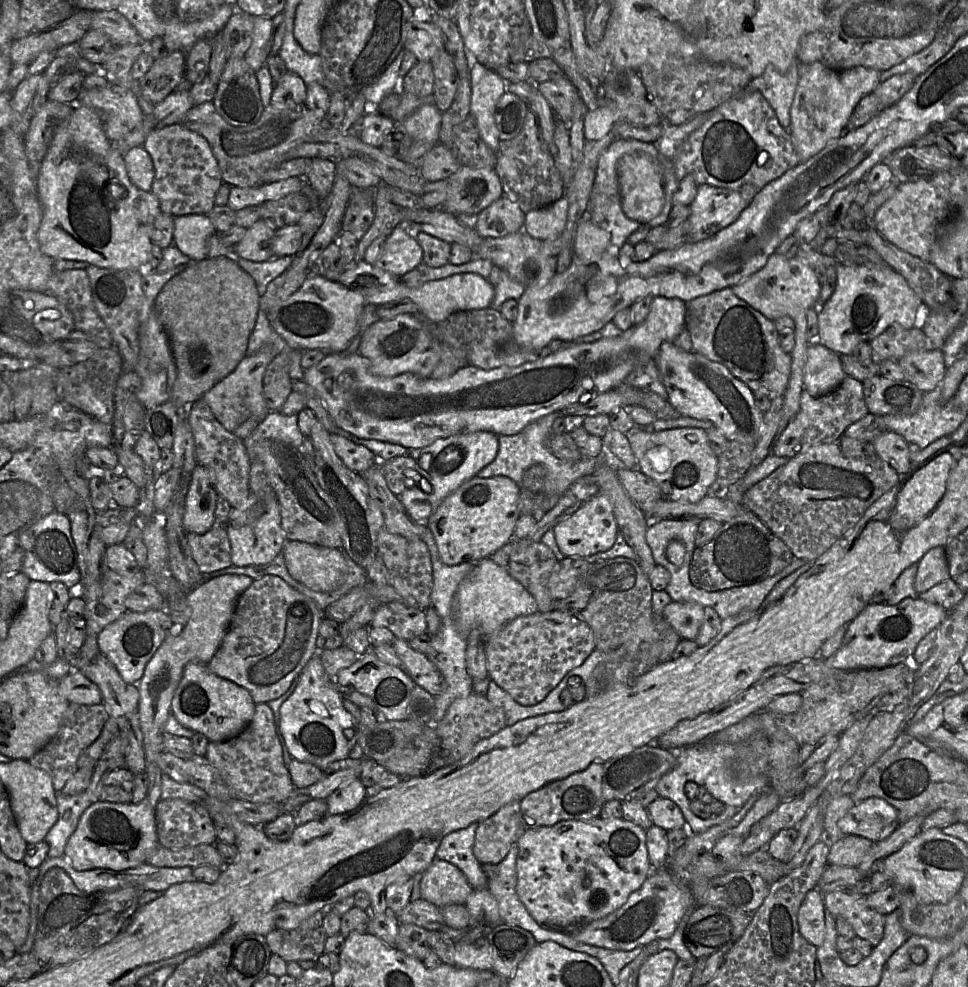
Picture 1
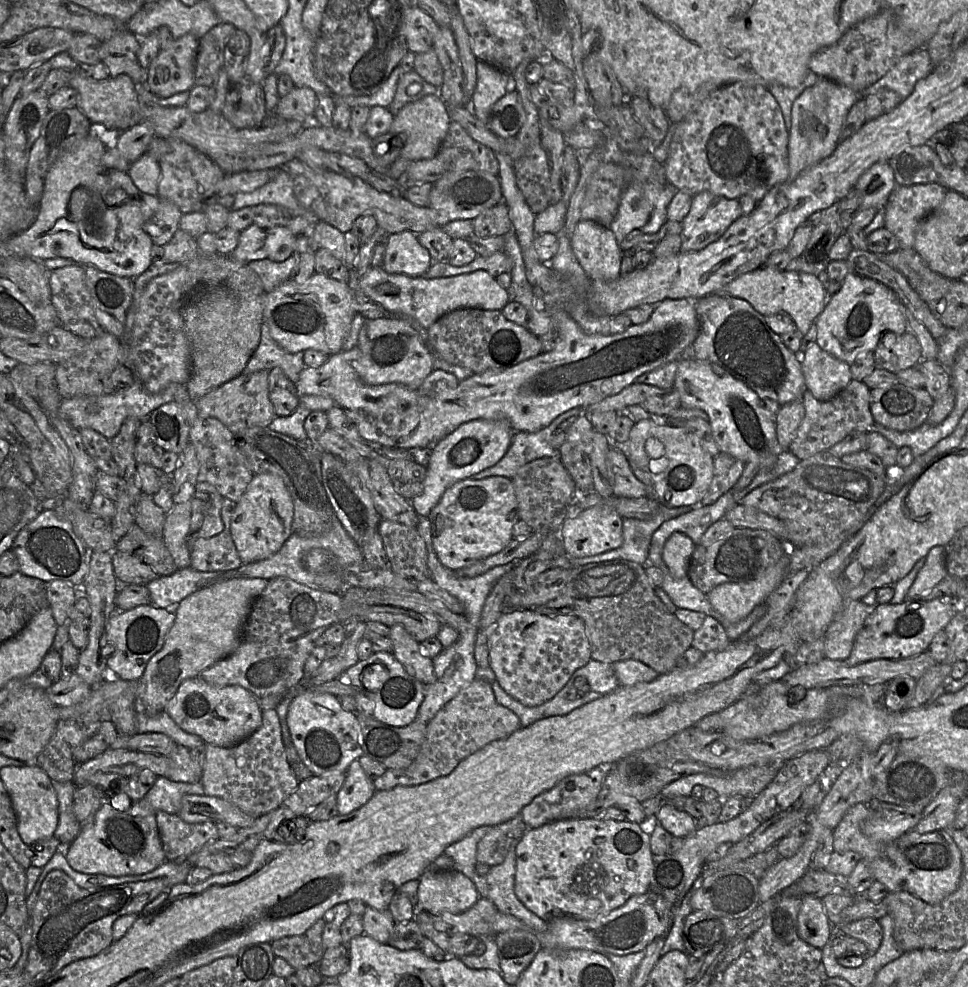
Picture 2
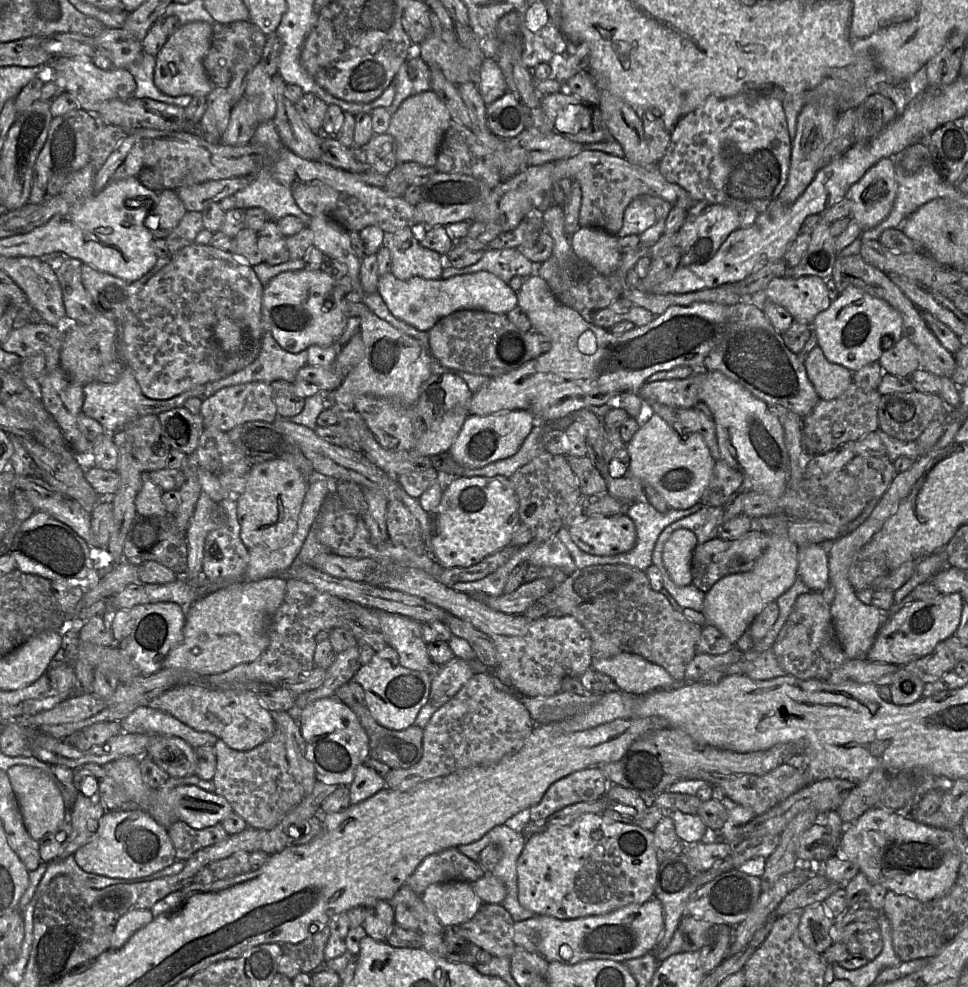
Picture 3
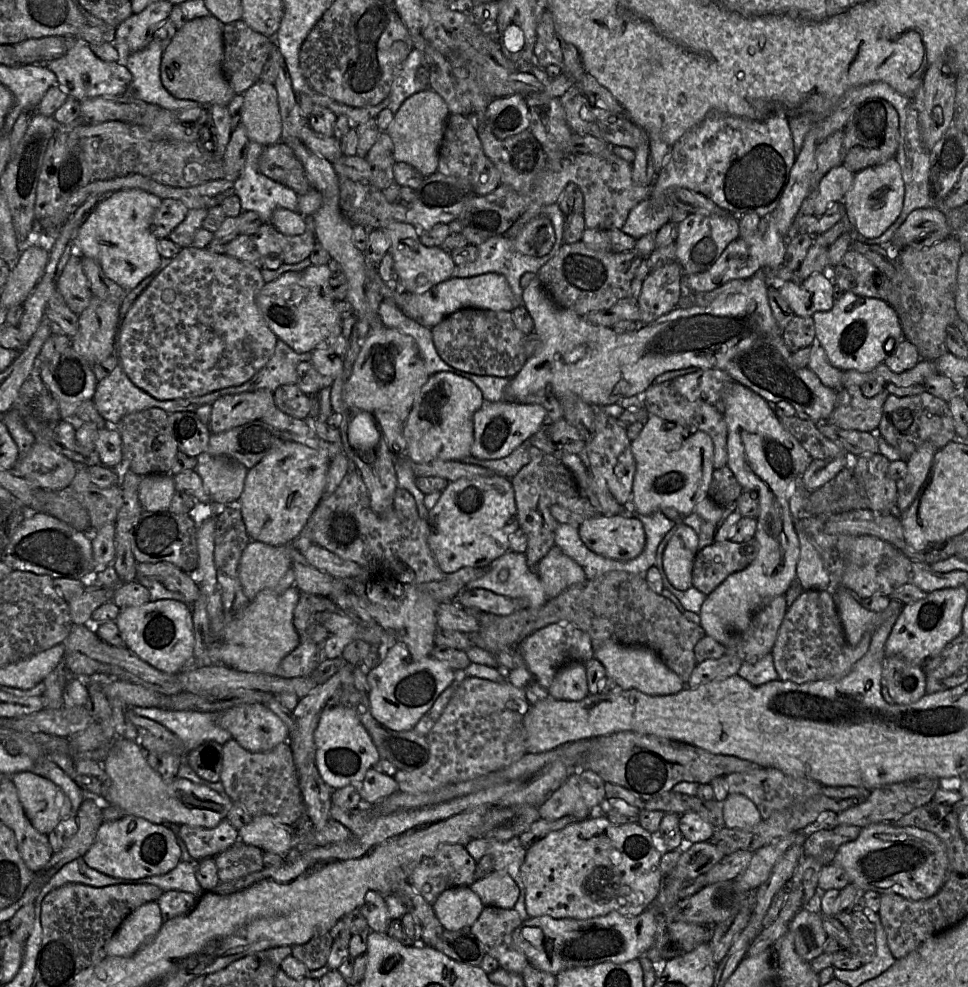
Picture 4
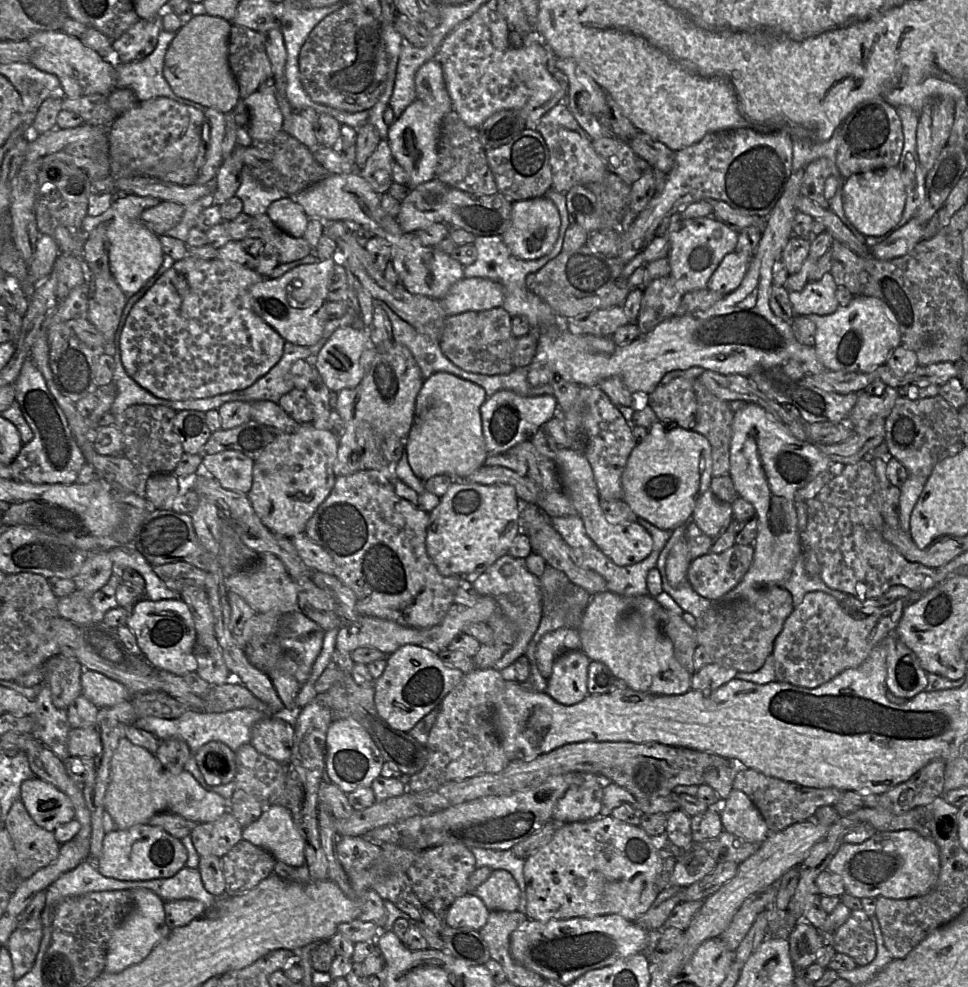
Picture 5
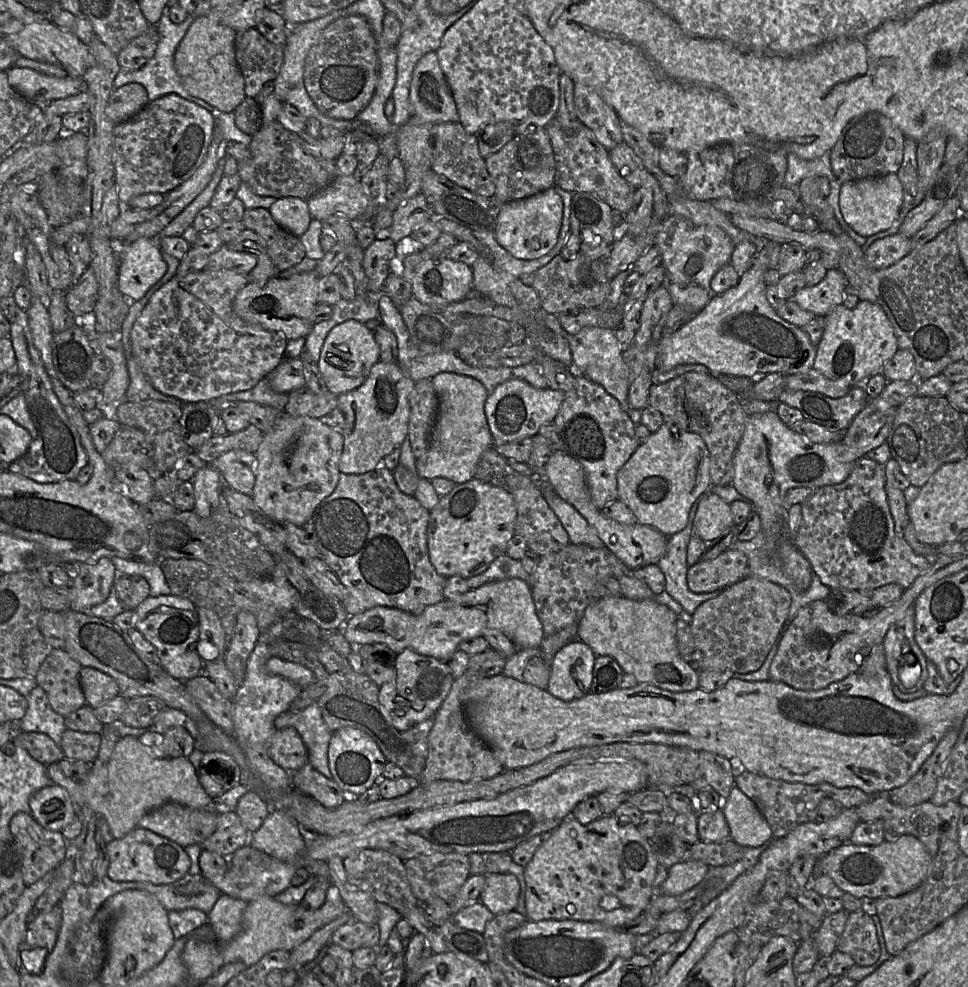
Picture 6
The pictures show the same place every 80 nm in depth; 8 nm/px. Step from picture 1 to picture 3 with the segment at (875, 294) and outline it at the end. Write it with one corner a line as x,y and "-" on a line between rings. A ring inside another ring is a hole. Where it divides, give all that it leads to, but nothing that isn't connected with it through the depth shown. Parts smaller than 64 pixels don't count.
848,286
829,308
816,315
814,330
818,346
832,363
842,365
852,373
866,364
876,362
882,355
882,338
890,347
903,336
903,321
900,313
886,301
874,297
863,290

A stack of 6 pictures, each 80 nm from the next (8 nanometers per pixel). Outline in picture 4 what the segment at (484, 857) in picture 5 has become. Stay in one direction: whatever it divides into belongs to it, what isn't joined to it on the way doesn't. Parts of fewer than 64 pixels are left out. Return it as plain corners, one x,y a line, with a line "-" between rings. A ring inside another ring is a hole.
489,837
478,838
467,843
465,849
477,863
484,855
491,855
494,870
504,871
512,877
519,888
514,910
523,921
530,919
531,916
525,907
525,886
521,877
521,865
525,859
526,848
522,846
519,837
513,837
508,841
498,841

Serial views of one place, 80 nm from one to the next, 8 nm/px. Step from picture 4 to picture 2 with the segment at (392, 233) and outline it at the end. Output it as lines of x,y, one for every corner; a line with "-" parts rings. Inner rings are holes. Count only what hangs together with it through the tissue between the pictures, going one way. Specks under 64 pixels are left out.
405,230
388,235
381,268
391,274
421,277
433,261
429,251
420,245
417,235

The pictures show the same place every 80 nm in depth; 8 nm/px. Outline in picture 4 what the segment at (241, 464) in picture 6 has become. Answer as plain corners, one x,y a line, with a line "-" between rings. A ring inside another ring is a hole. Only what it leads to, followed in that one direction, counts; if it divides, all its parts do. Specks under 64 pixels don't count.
202,453
195,471
214,504
228,504
241,496
248,469
233,458

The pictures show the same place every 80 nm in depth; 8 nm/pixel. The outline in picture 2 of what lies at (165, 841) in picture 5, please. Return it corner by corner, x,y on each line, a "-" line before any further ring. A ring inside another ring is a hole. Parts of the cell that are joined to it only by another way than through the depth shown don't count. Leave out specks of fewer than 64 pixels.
145,797
130,805
130,809
120,811
112,805
104,804
95,813
88,825
82,826
79,834
66,850
66,859
78,872
86,874
103,874
107,876
125,876
148,873
167,861
159,836
156,811

